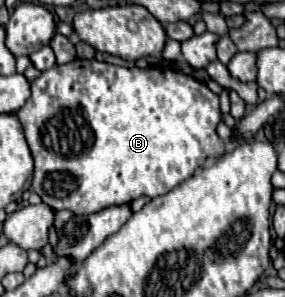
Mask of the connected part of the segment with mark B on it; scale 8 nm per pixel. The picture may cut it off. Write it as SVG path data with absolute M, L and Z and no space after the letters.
M76 58L64 66L54 66L46 72L42 72L40 78L32 82L32 96L30 100L16 112L24 134L26 142L32 150L34 156L34 178L32 178L32 190L42 198L44 204L48 204L54 210L70 210L74 214L94 214L100 212L108 206L122 206L128 204L140 196L160 196L166 194L168 190L176 188L182 180L190 178L200 164L204 164L208 158L220 158L220 154L226 152L224 140L216 134L216 126L222 122L222 112L220 112L220 100L218 94L214 94L206 84L194 80L192 76L178 72L174 68L164 68L164 66L150 66L150 68L122 68L114 66L108 62L98 62L98 60L86 60L86 58Z

